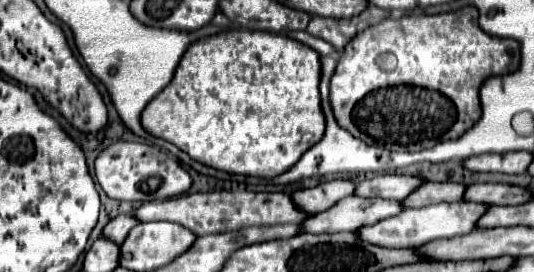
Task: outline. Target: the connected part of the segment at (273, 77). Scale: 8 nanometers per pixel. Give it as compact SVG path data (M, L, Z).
M228 29L186 49L170 87L142 111L142 127L208 167L276 177L324 135L318 83L320 55L314 49L278 33Z

